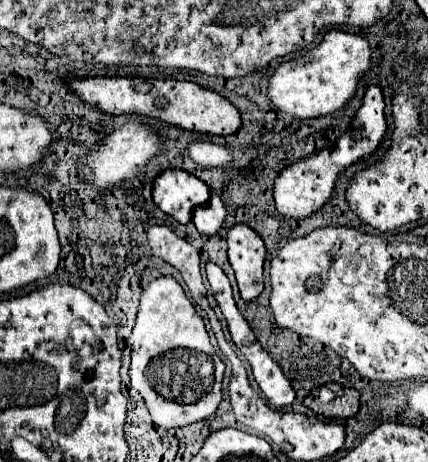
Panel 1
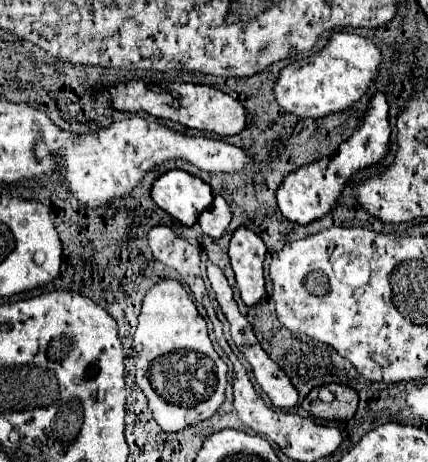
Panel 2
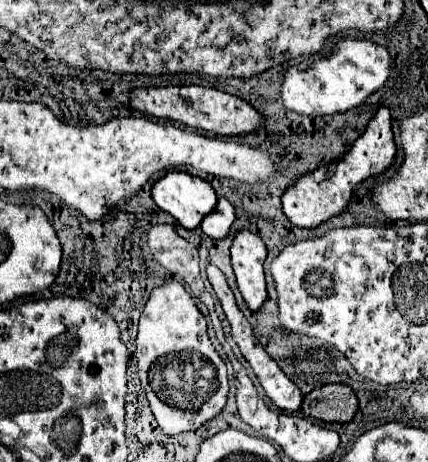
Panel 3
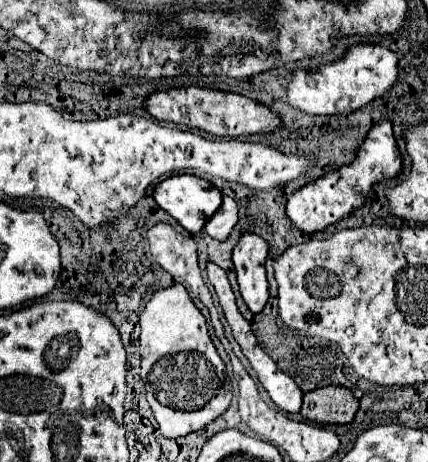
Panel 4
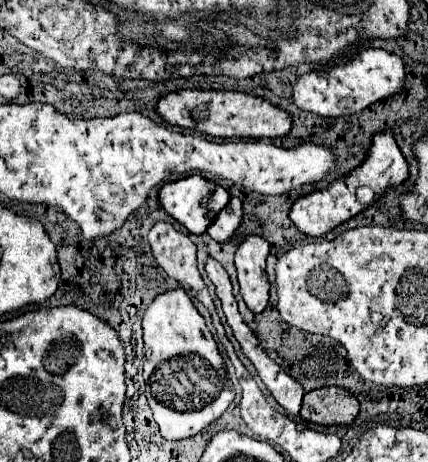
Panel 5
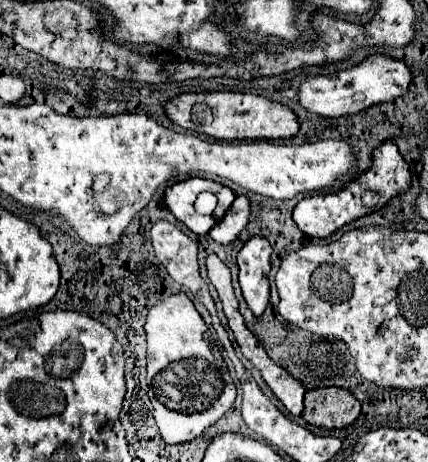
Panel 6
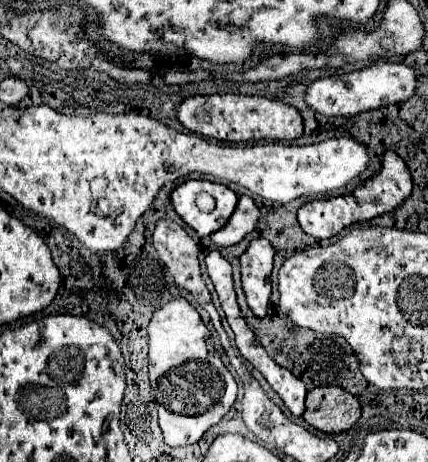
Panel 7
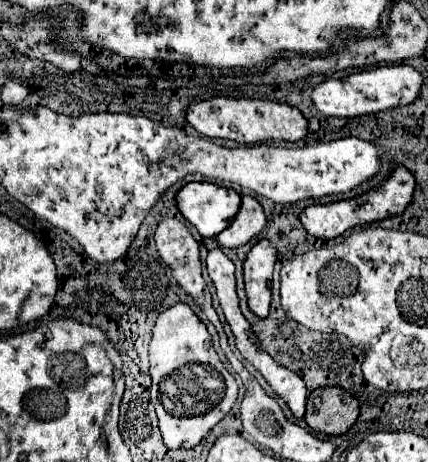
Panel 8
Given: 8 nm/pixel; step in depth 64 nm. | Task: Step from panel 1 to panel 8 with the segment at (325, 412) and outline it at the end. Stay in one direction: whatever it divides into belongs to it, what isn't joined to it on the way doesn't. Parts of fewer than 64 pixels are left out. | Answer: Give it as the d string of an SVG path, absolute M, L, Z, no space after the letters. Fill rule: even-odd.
M332 386L310 392L304 420L316 432L338 436L352 428L358 414L358 400L346 390ZM316 398L320 398L320 402L316 402Z

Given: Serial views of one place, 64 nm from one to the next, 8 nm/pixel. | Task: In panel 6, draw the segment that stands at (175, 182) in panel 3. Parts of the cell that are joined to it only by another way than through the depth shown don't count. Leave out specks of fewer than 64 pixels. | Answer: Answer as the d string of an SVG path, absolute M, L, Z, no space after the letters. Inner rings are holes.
M188 178L174 186L168 186L164 192L164 204L174 214L176 220L180 220L186 228L190 228L194 234L208 234L218 220L226 214L226 210L234 202L234 192L214 180L206 178ZM200 192L212 192L218 198L218 206L210 216L202 216L196 212L194 202Z

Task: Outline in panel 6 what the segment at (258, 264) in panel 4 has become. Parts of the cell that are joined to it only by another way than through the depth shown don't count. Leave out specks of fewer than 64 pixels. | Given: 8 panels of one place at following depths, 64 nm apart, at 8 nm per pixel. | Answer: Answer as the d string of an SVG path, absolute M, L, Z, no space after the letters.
M254 236L242 246L242 250L236 256L242 296L248 308L254 312L254 316L260 316L270 300L270 286L268 286L270 252L272 248L268 240Z

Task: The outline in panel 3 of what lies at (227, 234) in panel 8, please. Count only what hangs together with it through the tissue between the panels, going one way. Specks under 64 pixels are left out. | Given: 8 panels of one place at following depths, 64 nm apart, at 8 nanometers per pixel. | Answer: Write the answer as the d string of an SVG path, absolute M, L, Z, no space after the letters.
M218 198L216 208L208 216L204 216L200 228L204 226L202 230L204 230L206 236L210 236L214 240L222 240L228 234L234 218L236 218L234 216L234 206L226 198Z

